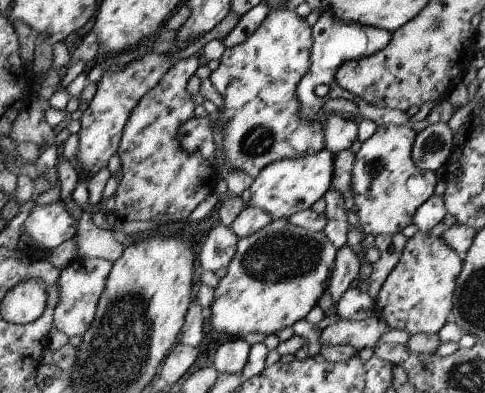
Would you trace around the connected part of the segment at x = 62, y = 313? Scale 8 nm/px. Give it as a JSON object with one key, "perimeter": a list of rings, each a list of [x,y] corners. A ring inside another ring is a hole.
{"perimeter":[[[77,258],[61,270],[58,280],[59,301],[55,308],[53,324],[69,338],[83,336],[90,328],[112,267],[113,262],[105,258]]]}

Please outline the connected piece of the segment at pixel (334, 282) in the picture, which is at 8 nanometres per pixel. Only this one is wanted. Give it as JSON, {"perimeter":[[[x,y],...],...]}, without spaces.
{"perimeter":[[[348,245],[341,246],[335,256],[335,267],[332,270],[327,292],[332,295],[335,304],[349,288],[352,281],[359,276],[361,260]]]}

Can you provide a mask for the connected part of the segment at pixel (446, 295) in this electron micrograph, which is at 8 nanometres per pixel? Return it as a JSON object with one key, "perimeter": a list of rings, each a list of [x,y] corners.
{"perimeter":[[[419,230],[412,237],[407,238],[399,263],[394,266],[382,284],[374,305],[374,314],[384,320],[390,329],[405,330],[410,335],[438,333],[442,326],[451,319],[455,284],[462,267],[463,260],[446,241],[442,240],[442,237],[432,236],[430,231]]]}

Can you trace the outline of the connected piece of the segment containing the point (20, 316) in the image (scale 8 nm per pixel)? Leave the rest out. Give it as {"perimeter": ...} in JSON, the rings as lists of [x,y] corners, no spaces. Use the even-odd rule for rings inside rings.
{"perimeter":[[[32,277],[16,284],[5,294],[1,315],[11,323],[31,323],[44,312],[47,300],[47,284],[40,277]]]}

